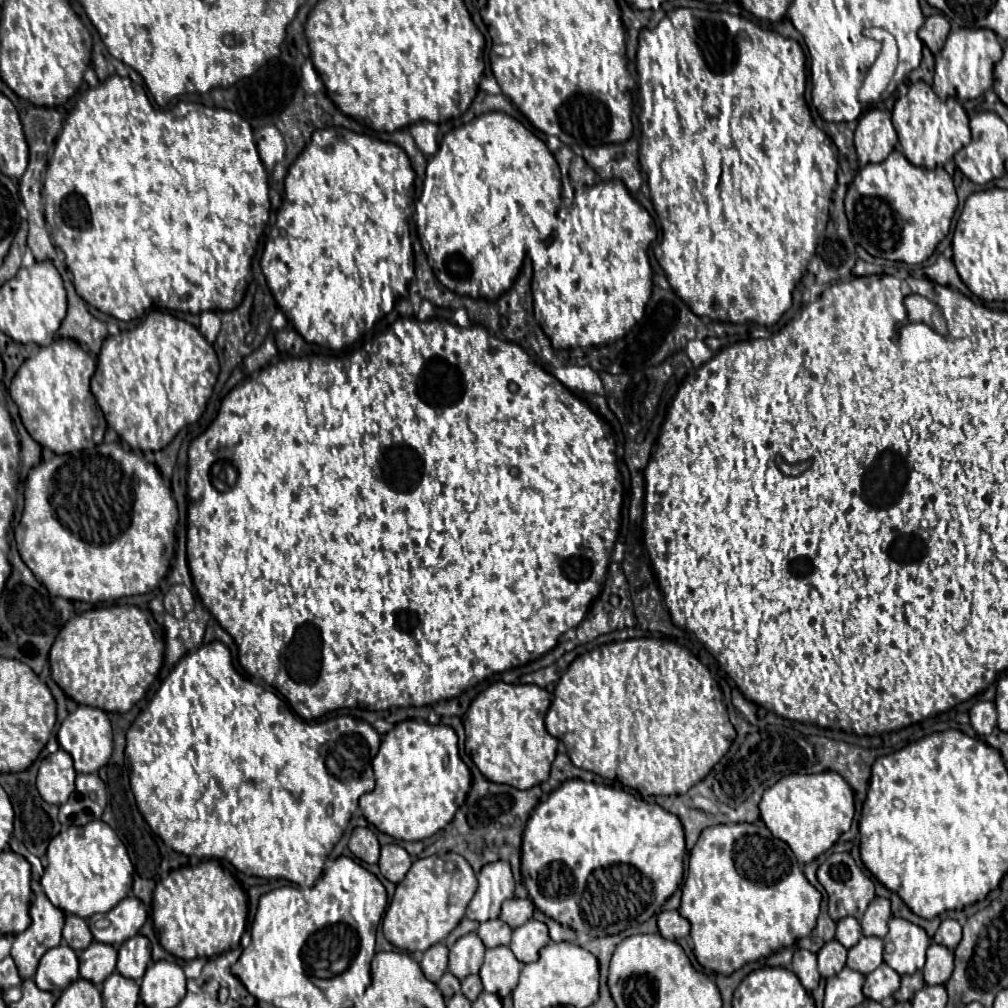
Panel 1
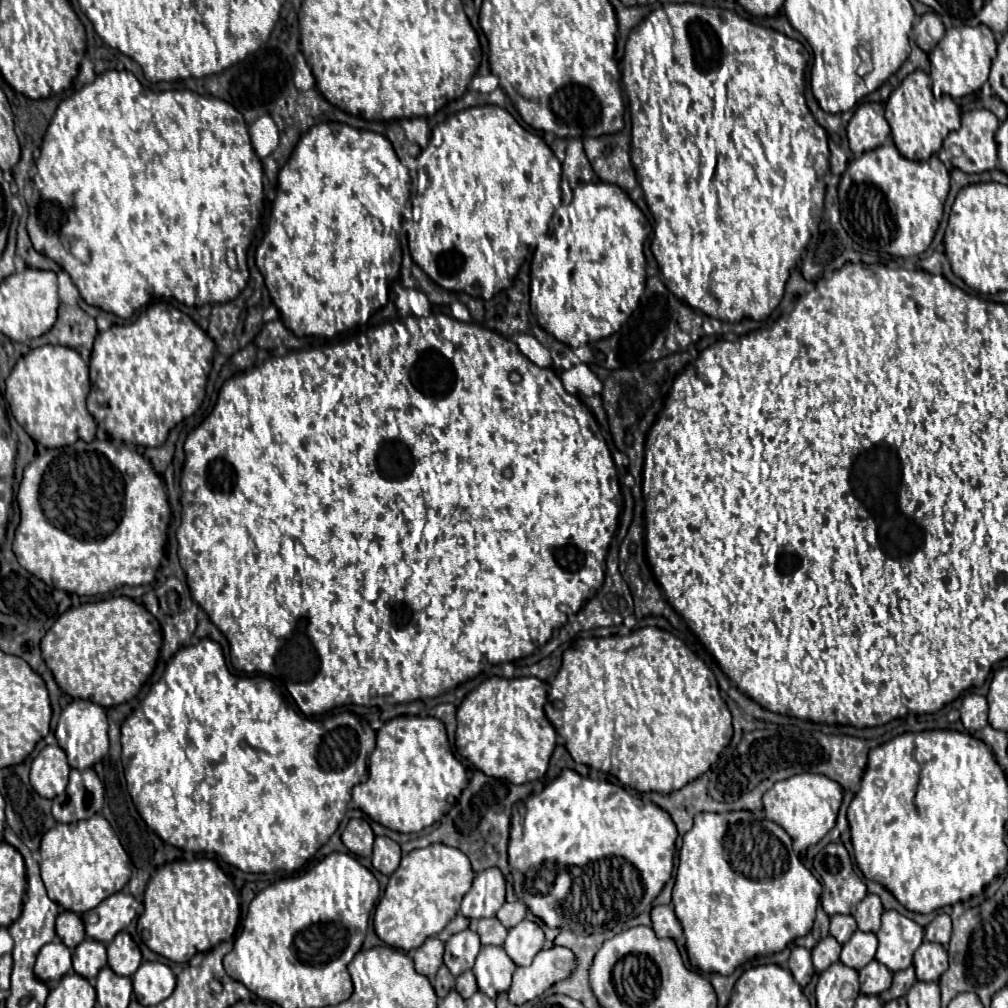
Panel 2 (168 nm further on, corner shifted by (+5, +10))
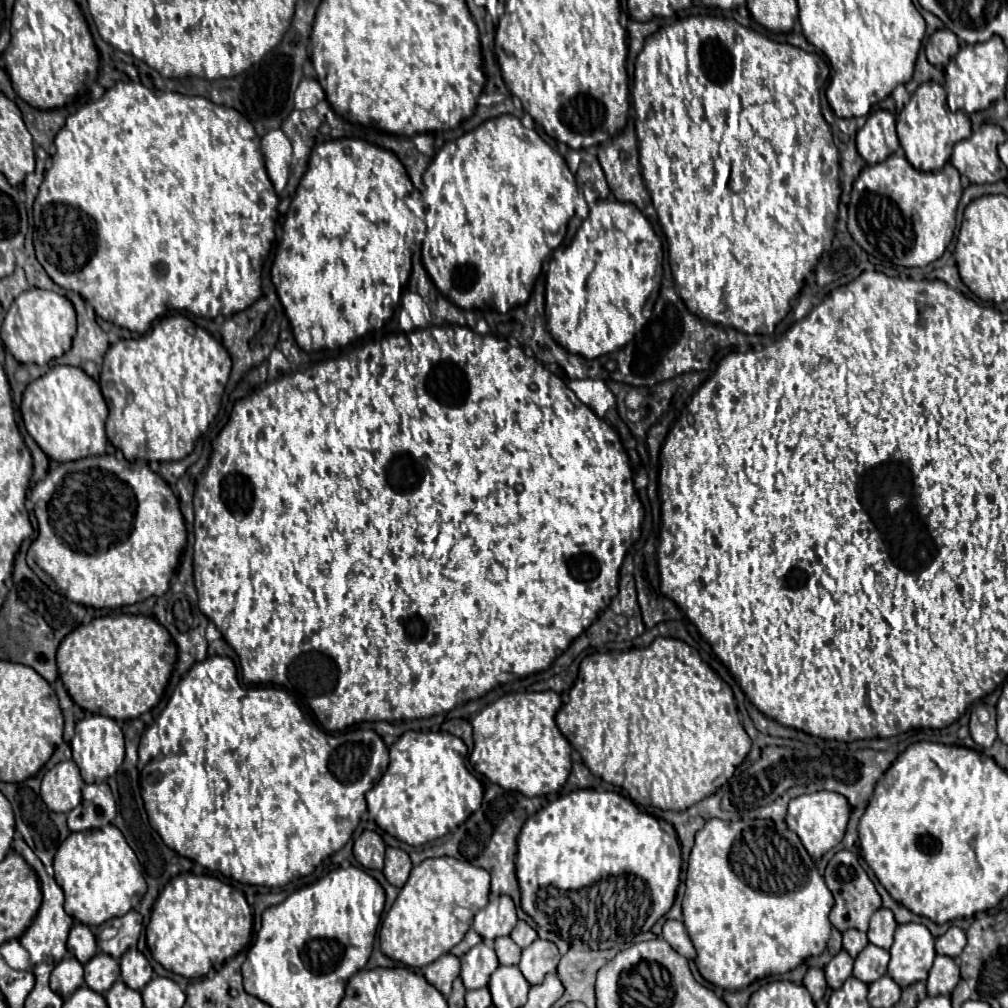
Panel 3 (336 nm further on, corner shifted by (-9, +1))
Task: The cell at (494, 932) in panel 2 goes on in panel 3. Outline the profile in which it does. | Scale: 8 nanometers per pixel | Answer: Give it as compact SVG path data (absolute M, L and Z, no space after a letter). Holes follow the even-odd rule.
M498 937L494 941L496 955L502 965L518 965L520 961L520 947L510 937Z

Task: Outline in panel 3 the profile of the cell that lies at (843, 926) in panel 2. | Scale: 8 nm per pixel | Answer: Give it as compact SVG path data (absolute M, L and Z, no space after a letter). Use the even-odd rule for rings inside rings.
M858 929L844 931L842 937L844 937L844 949L846 949L852 957L856 957L856 955L868 945L868 937L866 937L866 933L862 933L862 931L858 931Z

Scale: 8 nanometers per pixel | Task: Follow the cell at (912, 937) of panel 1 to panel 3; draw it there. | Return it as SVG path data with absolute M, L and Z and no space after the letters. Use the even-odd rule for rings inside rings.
M898 925L898 931L894 933L894 943L890 947L888 975L900 987L908 987L916 981L926 981L934 957L934 937L924 925Z

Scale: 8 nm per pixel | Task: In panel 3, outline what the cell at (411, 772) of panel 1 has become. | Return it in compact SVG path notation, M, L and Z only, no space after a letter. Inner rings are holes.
M406 731L390 747L390 765L382 779L366 793L368 811L380 829L408 845L424 845L451 832L480 807L484 786L466 769L467 747L458 737L446 731Z

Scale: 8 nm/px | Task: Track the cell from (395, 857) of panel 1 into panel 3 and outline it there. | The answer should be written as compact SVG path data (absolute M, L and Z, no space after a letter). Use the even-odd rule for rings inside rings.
M388 847L386 849L386 867L384 875L394 887L402 887L408 881L408 875L412 871L412 861L406 851Z

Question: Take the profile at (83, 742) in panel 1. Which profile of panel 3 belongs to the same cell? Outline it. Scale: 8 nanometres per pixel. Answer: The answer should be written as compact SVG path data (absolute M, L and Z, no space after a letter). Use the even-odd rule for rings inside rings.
M86 715L76 723L76 735L70 743L74 763L80 767L86 783L102 783L112 777L124 760L124 735L118 723L104 715Z

